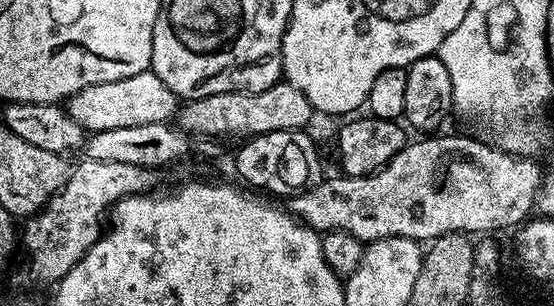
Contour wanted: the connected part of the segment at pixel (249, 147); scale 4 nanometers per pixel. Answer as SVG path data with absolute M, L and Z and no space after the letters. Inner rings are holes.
M295 129L270 131L247 138L241 144L244 146L236 153L236 173L245 181L241 182L253 190L273 193L276 197L284 197L283 199L290 199L294 194L317 185L325 176L326 170L320 166L320 153L310 134L303 129Z

